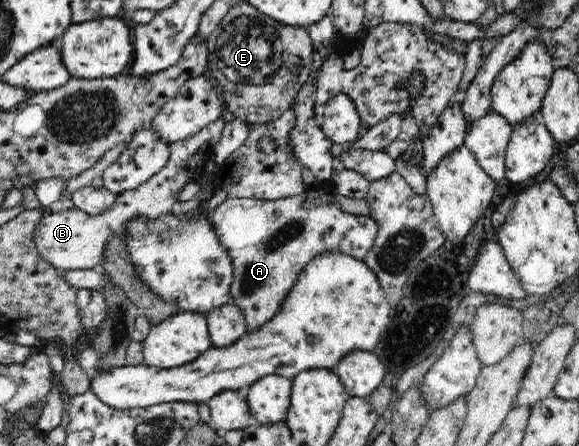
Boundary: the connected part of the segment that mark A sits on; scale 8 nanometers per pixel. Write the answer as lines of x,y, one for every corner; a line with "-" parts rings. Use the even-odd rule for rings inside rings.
323,183
281,200
231,199
218,205
210,218
216,237
226,247
232,261
231,295
233,304
244,313
248,333
262,328
280,312
284,300
299,279
300,271
312,259
324,253
338,252
362,261
372,248
379,231
378,223
370,215
342,211
327,184

